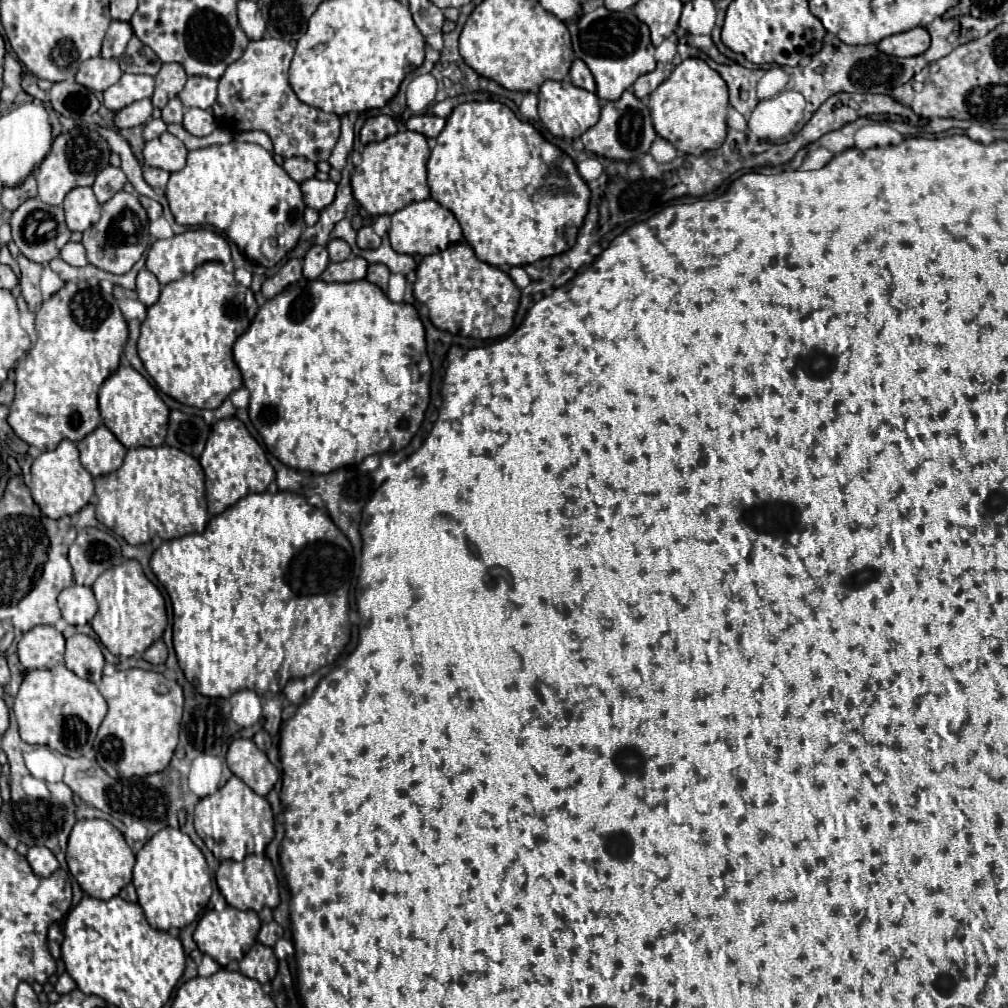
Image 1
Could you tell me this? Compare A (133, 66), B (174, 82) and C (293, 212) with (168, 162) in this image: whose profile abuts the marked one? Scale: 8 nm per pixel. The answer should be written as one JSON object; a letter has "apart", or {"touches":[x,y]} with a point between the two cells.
{"A":"apart","B":"apart","C":{"touches":[183,166]}}

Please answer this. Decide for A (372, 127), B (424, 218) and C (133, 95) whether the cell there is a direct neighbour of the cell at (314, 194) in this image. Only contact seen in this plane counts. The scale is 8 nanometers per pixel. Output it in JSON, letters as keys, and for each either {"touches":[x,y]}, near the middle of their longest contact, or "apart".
{"A":"apart","B":"apart","C":"apart"}

